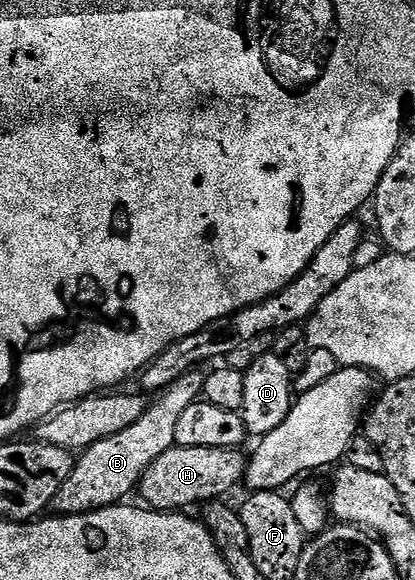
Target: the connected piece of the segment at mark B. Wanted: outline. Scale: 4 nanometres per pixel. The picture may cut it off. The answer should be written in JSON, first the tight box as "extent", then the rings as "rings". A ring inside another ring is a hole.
{"extent":[51,370,206,516],"rings":[[[201,370],[183,374],[183,378],[164,389],[150,403],[139,422],[127,426],[127,430],[122,430],[120,434],[111,434],[111,438],[103,438],[103,442],[95,442],[84,449],[76,457],[71,478],[59,486],[51,505],[52,511],[62,516],[74,516],[128,501],[129,495],[138,491],[147,466],[151,466],[159,454],[167,454],[167,450],[175,447],[175,425],[179,422],[179,414],[183,414],[187,406],[197,403],[205,390],[205,378],[206,373]]]}

